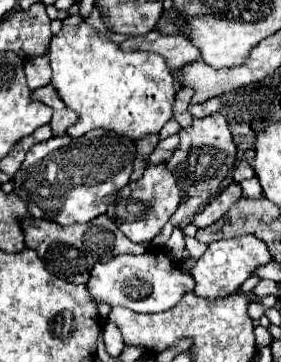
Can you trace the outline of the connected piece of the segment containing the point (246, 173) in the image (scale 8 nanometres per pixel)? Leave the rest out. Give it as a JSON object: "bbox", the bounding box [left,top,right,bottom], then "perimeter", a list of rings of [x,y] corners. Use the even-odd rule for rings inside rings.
{"bbox":[233,161,255,183],"perimeter":[[[241,161],[241,163],[237,165],[237,169],[233,171],[233,179],[235,179],[235,183],[241,183],[241,181],[251,179],[251,177],[255,177],[255,173],[253,173],[253,169],[251,169],[251,165],[249,165],[247,161]]]}

